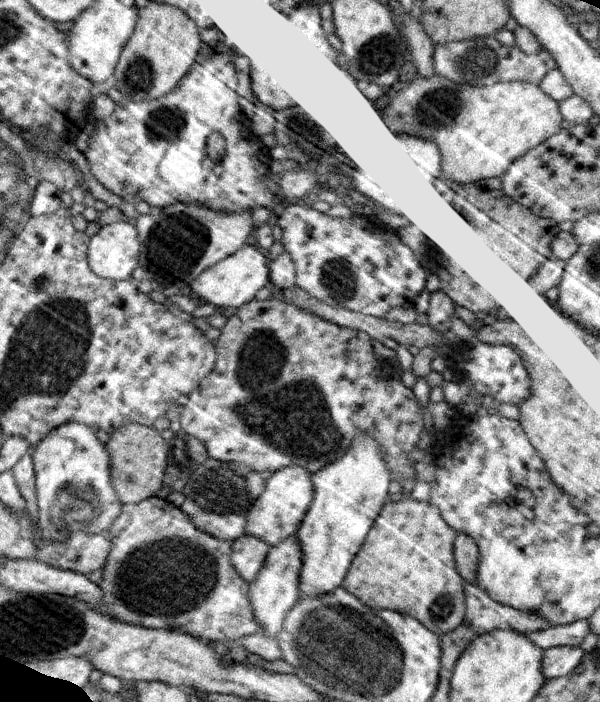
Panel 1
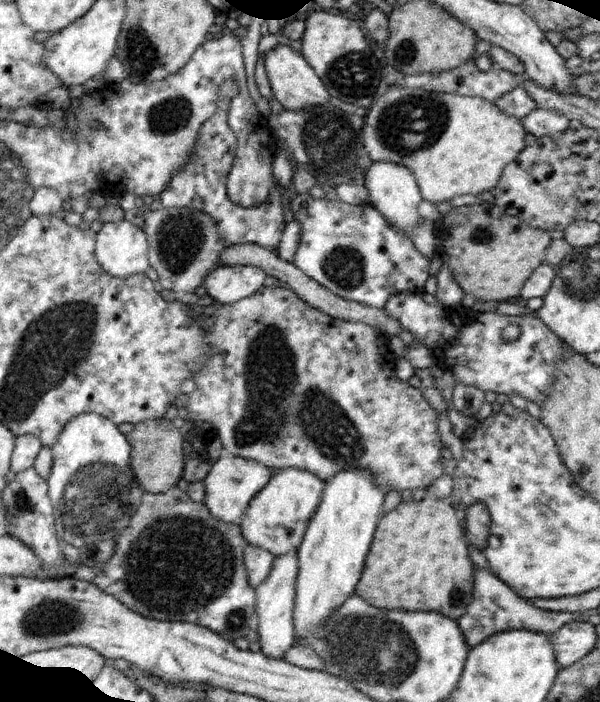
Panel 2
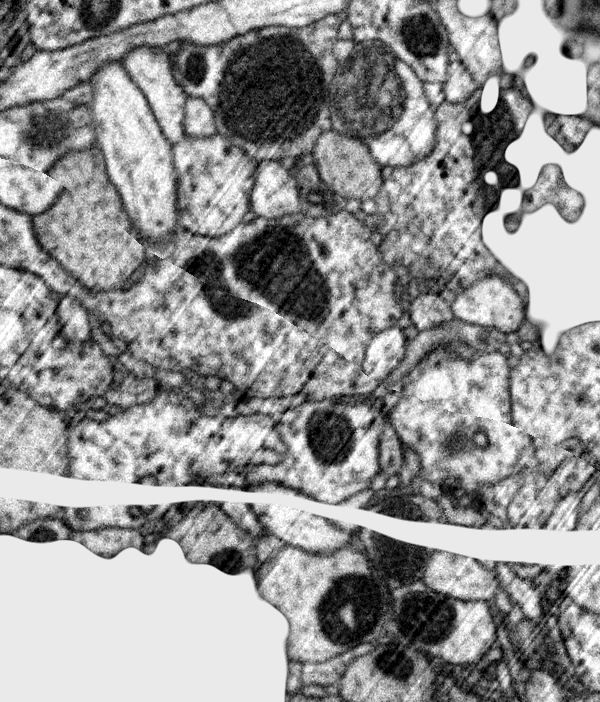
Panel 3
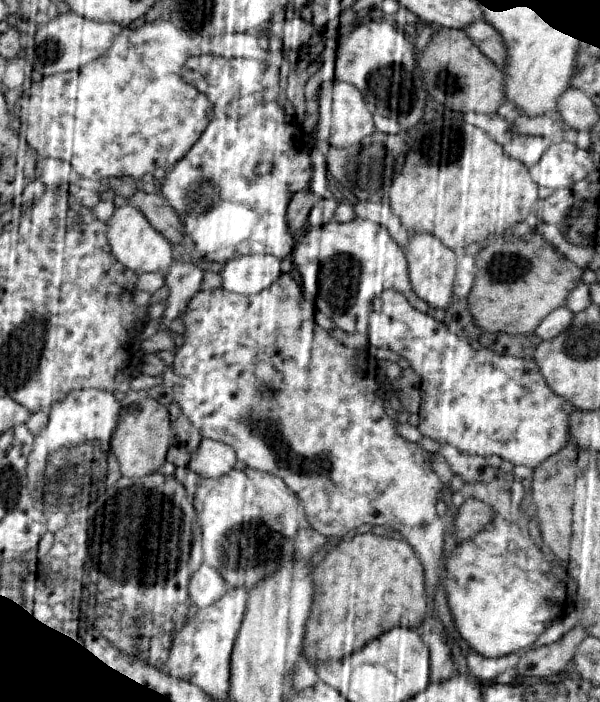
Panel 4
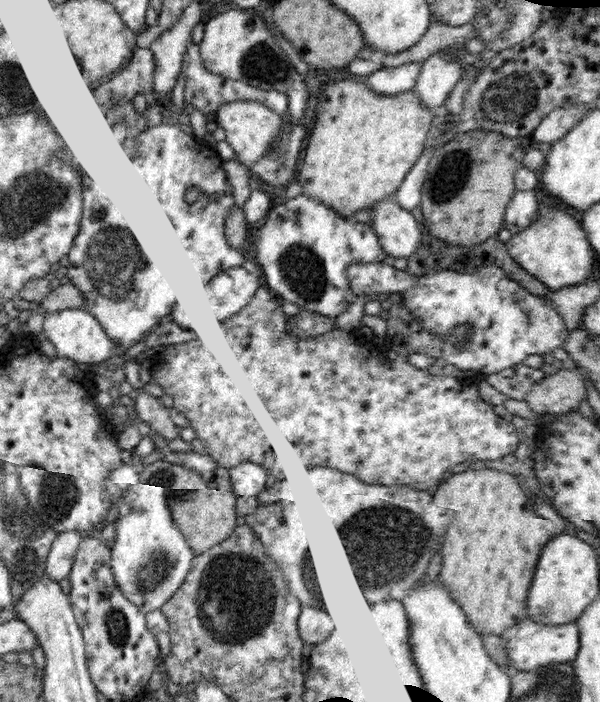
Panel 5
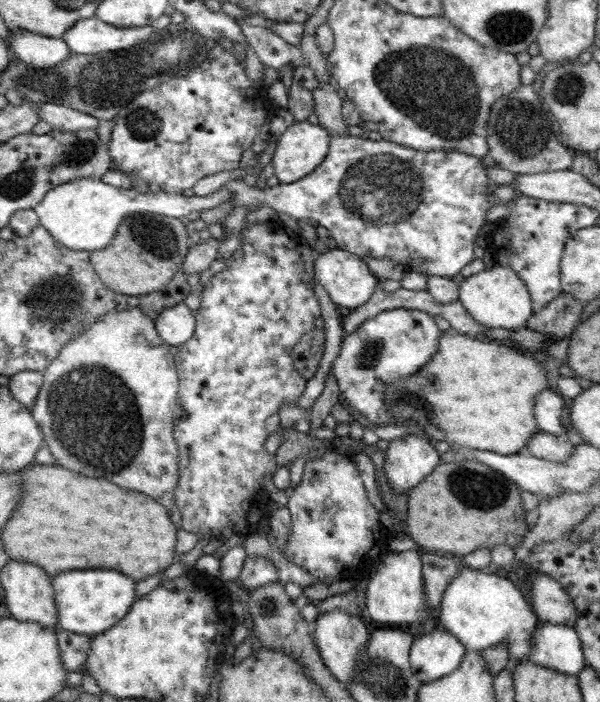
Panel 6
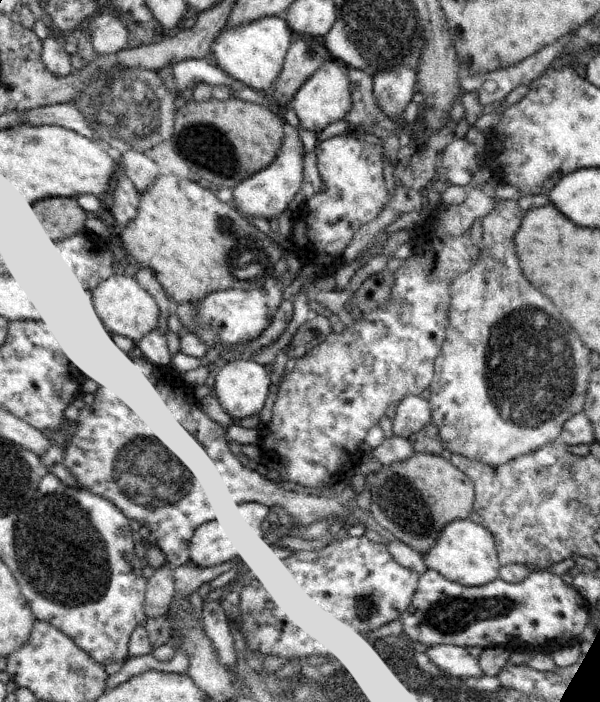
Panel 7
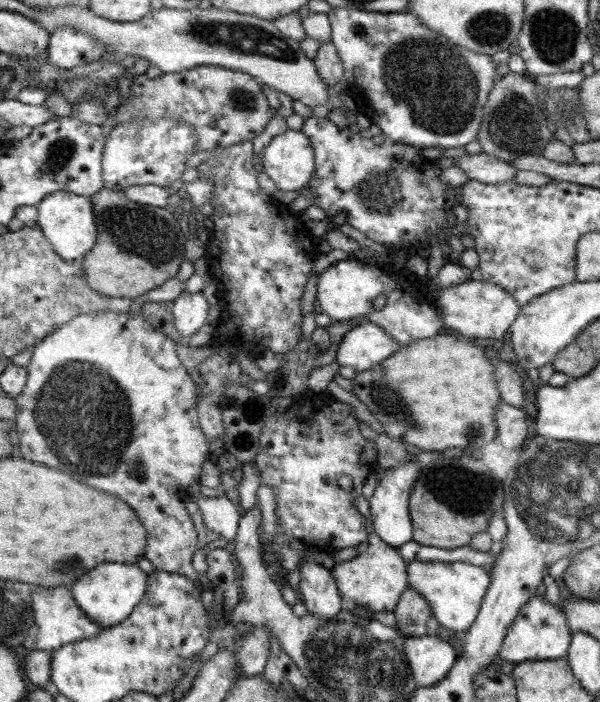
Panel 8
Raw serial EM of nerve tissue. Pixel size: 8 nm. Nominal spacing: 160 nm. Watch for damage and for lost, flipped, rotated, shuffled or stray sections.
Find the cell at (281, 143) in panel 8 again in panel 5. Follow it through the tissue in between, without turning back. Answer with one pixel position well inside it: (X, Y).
(76, 334)

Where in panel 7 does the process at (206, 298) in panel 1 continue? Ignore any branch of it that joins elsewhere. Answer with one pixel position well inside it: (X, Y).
(243, 387)

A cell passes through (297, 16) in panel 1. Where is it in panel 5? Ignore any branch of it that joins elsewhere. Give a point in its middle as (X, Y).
(251, 128)

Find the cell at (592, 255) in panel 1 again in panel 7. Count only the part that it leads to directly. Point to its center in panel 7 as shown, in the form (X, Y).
(324, 98)

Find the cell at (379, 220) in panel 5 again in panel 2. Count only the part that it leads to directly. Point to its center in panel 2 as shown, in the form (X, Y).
(393, 188)

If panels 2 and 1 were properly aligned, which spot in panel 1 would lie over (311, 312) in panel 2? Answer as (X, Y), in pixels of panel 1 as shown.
(304, 321)

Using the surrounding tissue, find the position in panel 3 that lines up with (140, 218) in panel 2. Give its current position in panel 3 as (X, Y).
(499, 346)

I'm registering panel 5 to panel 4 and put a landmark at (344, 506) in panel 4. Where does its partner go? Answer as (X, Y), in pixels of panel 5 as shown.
(414, 460)

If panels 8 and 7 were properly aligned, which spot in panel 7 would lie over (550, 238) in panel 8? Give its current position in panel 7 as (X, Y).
(9, 366)

